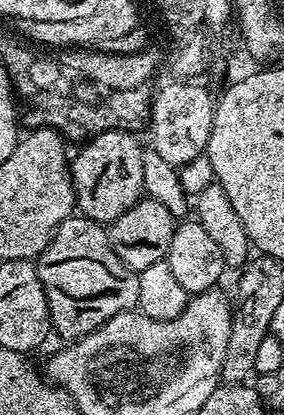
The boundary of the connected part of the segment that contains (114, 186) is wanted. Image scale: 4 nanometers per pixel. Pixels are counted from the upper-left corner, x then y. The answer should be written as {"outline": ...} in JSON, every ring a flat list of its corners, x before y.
{"outline":[[101,130,94,140,89,140,71,160,73,173,73,198,75,208,82,216,95,223,108,226,142,199,143,145,133,132]]}

